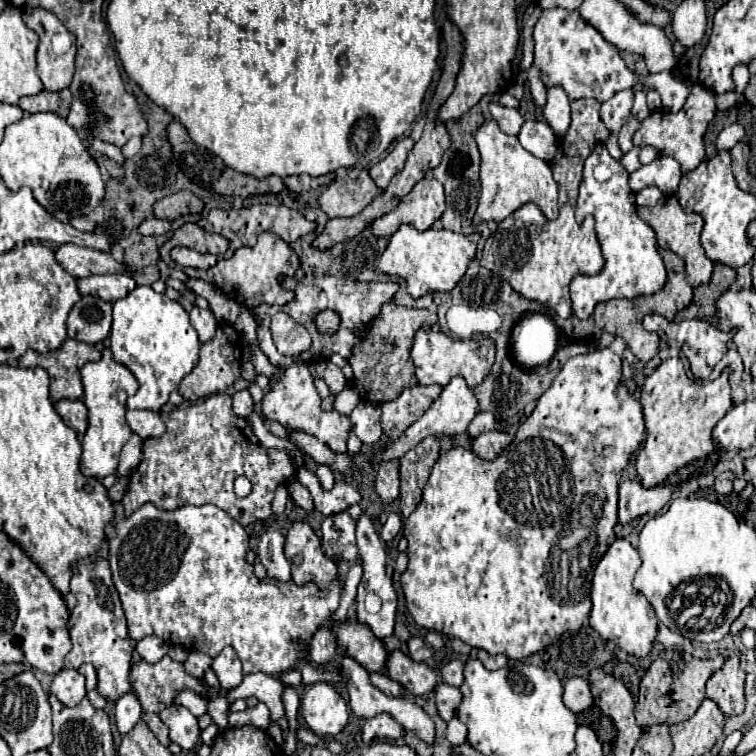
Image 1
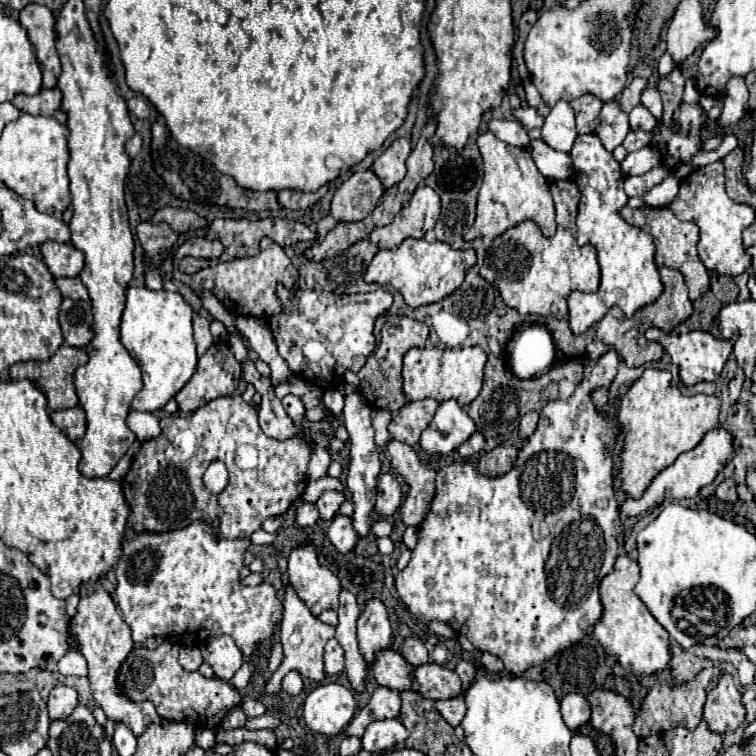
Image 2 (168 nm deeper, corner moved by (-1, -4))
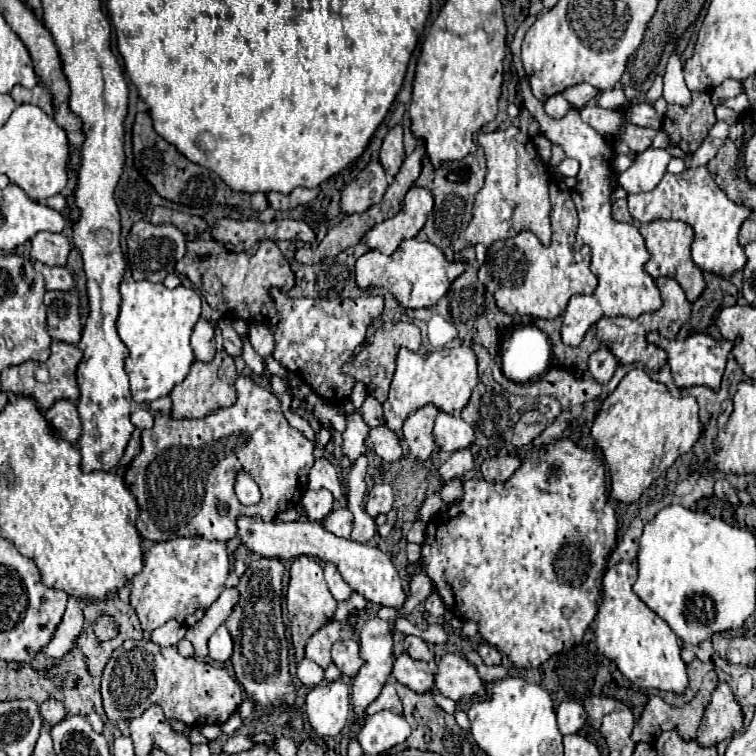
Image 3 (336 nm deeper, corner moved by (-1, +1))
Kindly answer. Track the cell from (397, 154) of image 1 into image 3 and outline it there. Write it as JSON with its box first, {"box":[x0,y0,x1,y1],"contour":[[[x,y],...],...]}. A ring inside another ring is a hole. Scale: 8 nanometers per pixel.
{"box":[380,125,406,179],"contour":[[[396,125],[384,137],[384,143],[380,147],[380,163],[390,179],[400,171],[404,157],[406,153],[404,153],[404,143],[402,143],[402,127]]]}

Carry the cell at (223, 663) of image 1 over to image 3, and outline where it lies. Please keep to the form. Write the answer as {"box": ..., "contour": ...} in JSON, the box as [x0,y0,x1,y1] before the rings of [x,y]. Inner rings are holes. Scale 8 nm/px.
{"box":[208,625,232,663],"contour":[[[220,625],[214,635],[208,639],[208,651],[210,651],[210,659],[218,661],[218,663],[226,663],[232,657],[232,637],[230,631],[226,629],[226,625]]]}

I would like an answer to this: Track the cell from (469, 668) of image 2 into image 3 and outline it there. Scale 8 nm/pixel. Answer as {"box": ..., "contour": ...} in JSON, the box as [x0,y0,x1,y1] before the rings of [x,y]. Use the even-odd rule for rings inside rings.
{"box":[466,651,506,683],"contour":[[[476,651],[468,653],[466,659],[476,667],[478,677],[480,677],[484,683],[492,683],[492,681],[496,681],[496,679],[500,679],[500,677],[506,675],[506,669],[504,669],[502,665],[498,665],[498,667],[488,667],[488,665],[484,665],[484,661],[480,659],[480,655],[478,655]]]}

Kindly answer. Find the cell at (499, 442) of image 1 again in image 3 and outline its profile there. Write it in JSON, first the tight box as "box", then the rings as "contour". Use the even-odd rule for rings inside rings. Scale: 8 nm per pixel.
{"box":[480,455,520,481],"contour":[[[498,455],[498,457],[484,459],[480,465],[480,471],[486,481],[506,481],[518,467],[520,467],[520,457]]]}

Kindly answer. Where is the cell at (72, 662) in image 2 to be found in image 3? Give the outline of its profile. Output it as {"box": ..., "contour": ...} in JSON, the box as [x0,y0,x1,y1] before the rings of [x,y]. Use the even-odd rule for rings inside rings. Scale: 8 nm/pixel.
{"box":[44,597,84,659],"contour":[[[68,597],[68,607],[62,617],[62,623],[56,629],[56,637],[52,637],[52,641],[46,645],[44,655],[52,659],[64,659],[64,655],[68,655],[76,647],[76,639],[80,637],[82,629],[84,629],[82,607],[76,597]]]}

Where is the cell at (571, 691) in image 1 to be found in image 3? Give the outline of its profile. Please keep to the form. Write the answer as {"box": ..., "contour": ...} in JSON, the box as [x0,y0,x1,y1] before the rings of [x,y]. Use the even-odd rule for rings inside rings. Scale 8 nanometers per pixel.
{"box":[558,699,586,735],"contour":[[[568,699],[568,701],[560,703],[560,707],[558,707],[558,727],[560,727],[562,735],[578,733],[584,723],[586,723],[586,711],[584,711],[580,701]]]}

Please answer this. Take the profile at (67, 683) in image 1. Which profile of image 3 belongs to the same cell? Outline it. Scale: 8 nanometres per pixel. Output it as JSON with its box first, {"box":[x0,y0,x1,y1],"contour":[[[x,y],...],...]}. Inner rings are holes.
{"box":[40,699,66,727],"contour":[[[46,699],[40,705],[40,715],[44,717],[44,725],[52,727],[52,725],[60,723],[66,717],[66,707],[60,699]]]}

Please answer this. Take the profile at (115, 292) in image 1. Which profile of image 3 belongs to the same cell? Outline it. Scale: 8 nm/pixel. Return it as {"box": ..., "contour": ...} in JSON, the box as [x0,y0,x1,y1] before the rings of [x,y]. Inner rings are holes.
{"box":[34,261,76,291],"contour":[[[36,261],[34,269],[44,275],[48,291],[70,291],[76,285],[74,275],[66,267],[48,267],[48,265]]]}

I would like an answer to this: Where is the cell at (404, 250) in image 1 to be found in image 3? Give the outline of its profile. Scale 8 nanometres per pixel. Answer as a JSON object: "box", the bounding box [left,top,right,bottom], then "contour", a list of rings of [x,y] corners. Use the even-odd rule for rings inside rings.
{"box":[356,239,466,307],"contour":[[[404,239],[392,255],[384,255],[378,249],[364,253],[356,261],[356,283],[362,289],[384,287],[388,289],[402,307],[432,307],[450,289],[452,281],[466,271],[466,261],[448,261],[444,251],[430,241]]]}

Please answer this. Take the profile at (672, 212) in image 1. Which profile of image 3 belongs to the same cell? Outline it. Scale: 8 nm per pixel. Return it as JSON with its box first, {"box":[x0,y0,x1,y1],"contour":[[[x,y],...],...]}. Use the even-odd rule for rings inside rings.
{"box":[612,199,704,301],"contour":[[[616,199],[614,201],[612,217],[616,221],[634,223],[638,227],[638,231],[642,233],[642,237],[646,241],[646,249],[650,251],[650,261],[646,263],[646,271],[654,279],[658,279],[658,277],[674,277],[680,283],[680,287],[684,289],[688,301],[696,301],[700,297],[700,293],[704,291],[704,279],[702,279],[700,267],[696,267],[696,263],[690,257],[690,245],[694,241],[694,231],[692,231],[692,227],[688,223],[674,221],[674,219],[656,219],[656,221],[650,221],[650,223],[640,223],[640,221],[632,219],[632,215],[628,213],[626,199]]]}

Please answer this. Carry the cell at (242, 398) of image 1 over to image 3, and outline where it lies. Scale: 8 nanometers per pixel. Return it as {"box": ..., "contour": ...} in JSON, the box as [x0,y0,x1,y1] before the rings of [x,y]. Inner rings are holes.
{"box":[242,341,264,376],"contour":[[[243,341],[242,358],[255,376],[264,376],[264,366],[262,359],[258,357],[258,354],[254,351],[251,343],[248,343],[248,341]]]}

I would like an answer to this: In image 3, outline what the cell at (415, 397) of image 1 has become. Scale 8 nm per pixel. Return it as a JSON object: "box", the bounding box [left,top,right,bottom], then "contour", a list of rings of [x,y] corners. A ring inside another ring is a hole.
{"box":[402,403,438,459],"contour":[[[428,403],[412,411],[402,425],[404,441],[408,443],[410,453],[416,459],[428,459],[432,451],[436,451],[436,445],[432,441],[432,425],[434,425],[436,413],[438,413],[438,407]]]}

